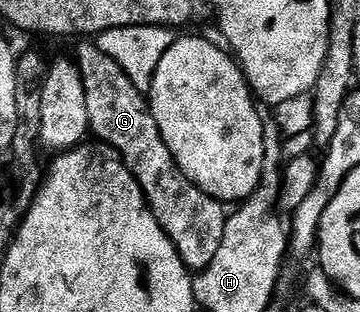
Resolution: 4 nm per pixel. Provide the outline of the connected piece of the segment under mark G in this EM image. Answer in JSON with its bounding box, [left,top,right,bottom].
[75,42,226,272]

